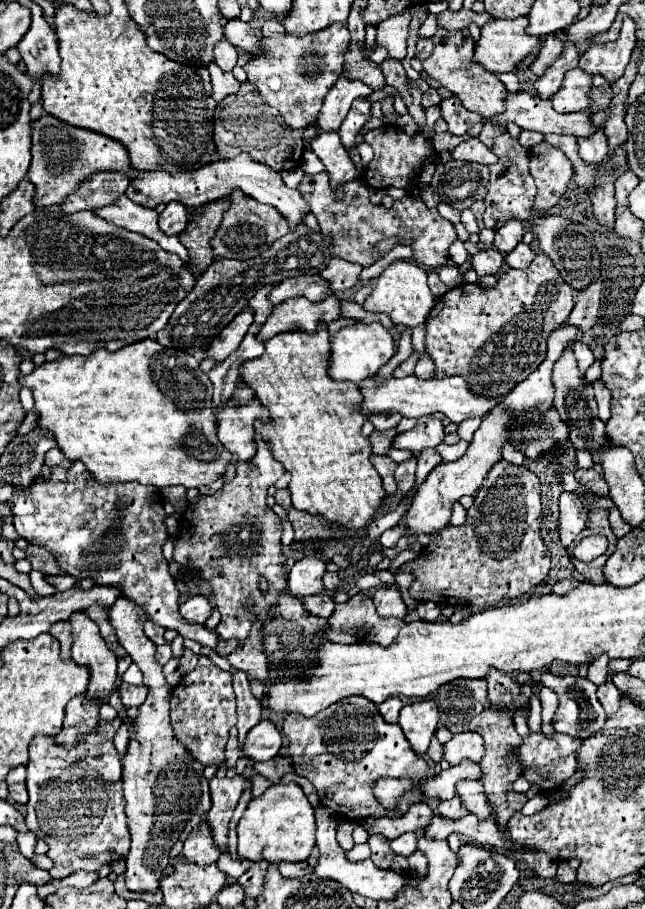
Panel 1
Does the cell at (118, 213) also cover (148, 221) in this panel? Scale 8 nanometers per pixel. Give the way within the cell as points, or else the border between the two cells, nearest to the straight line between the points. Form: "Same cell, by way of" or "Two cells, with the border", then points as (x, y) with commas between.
Same cell, by way of (140, 213)

